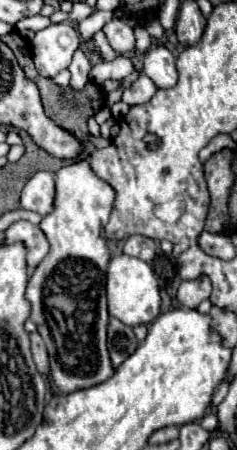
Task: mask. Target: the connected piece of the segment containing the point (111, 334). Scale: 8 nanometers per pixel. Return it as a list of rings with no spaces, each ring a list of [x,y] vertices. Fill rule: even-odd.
[[[110,317],[108,325],[108,351],[110,351],[110,361],[112,367],[116,369],[122,361],[126,361],[138,347],[138,341],[132,333],[132,327],[120,323],[118,319]]]

